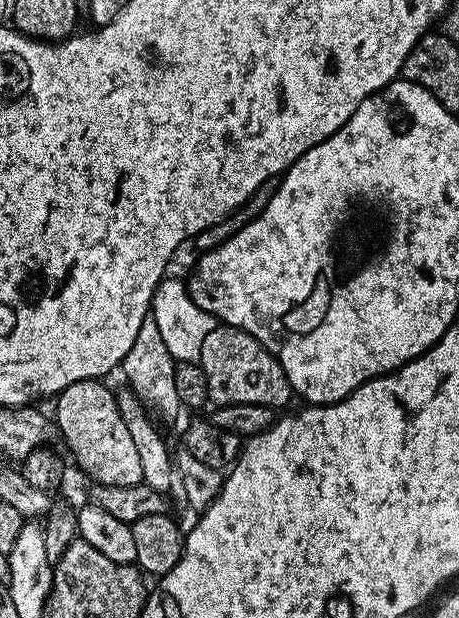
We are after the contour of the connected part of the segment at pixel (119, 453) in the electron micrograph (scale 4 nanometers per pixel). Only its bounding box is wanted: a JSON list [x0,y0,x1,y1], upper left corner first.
[53,379,143,486]

